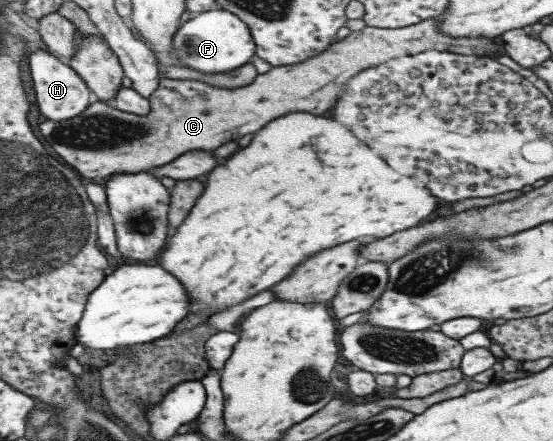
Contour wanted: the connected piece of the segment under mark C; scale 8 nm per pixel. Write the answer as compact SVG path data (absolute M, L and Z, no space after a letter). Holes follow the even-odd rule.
M433 18L398 29L366 26L361 31L349 32L349 36L341 41L333 41L321 54L309 57L299 64L272 67L267 73L257 74L253 83L245 85L246 87L217 88L195 79L165 77L160 79L158 89L148 98L151 111L147 116L122 112L111 105L96 103L89 105L73 119L47 119L39 125L39 133L55 149L57 155L61 155L81 173L83 179L97 181L99 177L109 178L120 172L152 171L193 149L212 151L229 141L237 141L241 135L257 133L269 121L285 113L315 111L317 107L317 115L321 115L337 103L341 89L345 88L353 75L363 69L384 64L385 61L425 53L431 49L461 55L473 53L496 59L507 54L504 45L495 43L493 38L449 37L440 32L440 23L437 24ZM227 125L237 125L241 133L227 133Z

